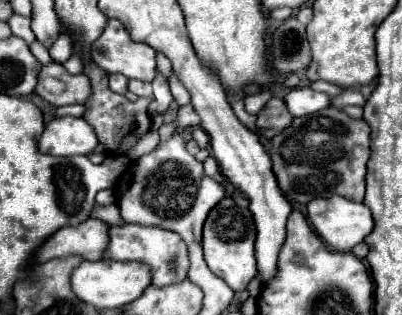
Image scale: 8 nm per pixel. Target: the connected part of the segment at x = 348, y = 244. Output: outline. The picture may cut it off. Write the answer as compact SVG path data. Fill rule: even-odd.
M341 195L333 197L317 197L307 203L307 217L313 225L313 229L319 233L319 237L327 243L329 249L333 251L351 251L357 243L361 243L371 231L373 231L373 217L369 207L363 203L345 199Z

